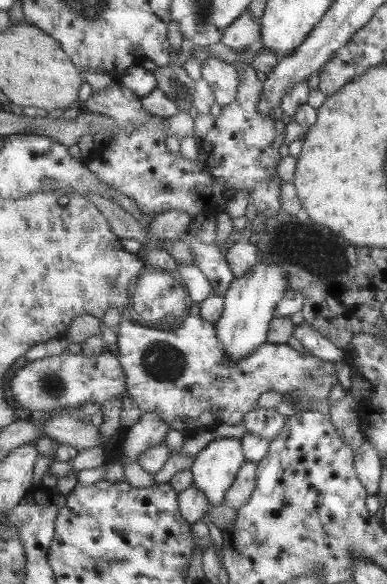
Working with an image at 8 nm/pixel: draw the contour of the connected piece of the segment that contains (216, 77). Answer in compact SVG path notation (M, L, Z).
M220 58L206 59L202 64L201 75L212 87L216 102L222 109L236 100L241 78L235 62L226 62Z

